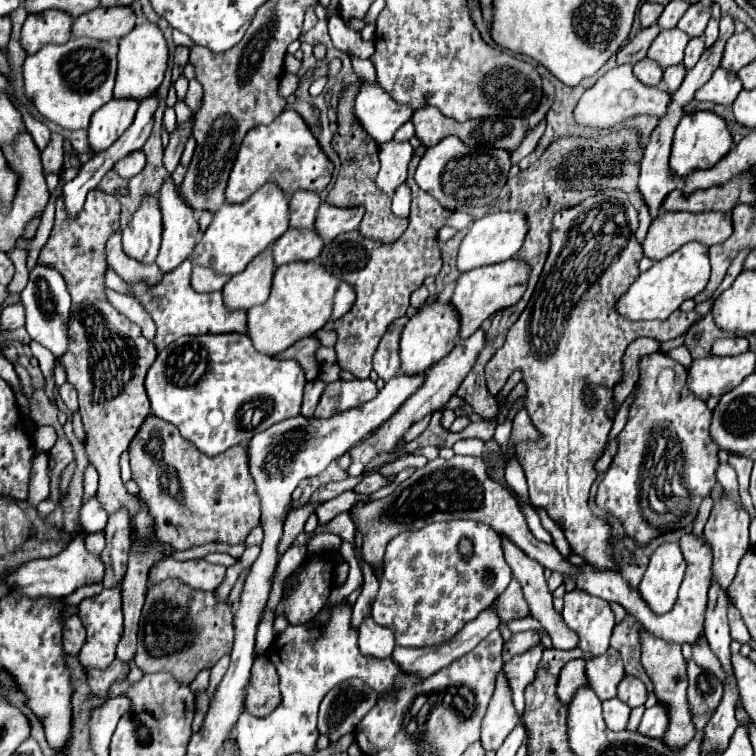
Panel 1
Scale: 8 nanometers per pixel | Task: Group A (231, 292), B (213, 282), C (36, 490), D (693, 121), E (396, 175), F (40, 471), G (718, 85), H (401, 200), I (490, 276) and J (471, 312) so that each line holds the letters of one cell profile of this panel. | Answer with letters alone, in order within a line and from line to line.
A
B
C F
D
E
G
H
I J

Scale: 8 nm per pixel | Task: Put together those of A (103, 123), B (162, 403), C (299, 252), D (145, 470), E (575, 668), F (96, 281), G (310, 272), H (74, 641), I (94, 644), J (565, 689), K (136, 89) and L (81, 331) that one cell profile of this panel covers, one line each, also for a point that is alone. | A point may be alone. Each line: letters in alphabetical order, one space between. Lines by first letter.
A
B
C
D
E J
F L
G
H
I
K

